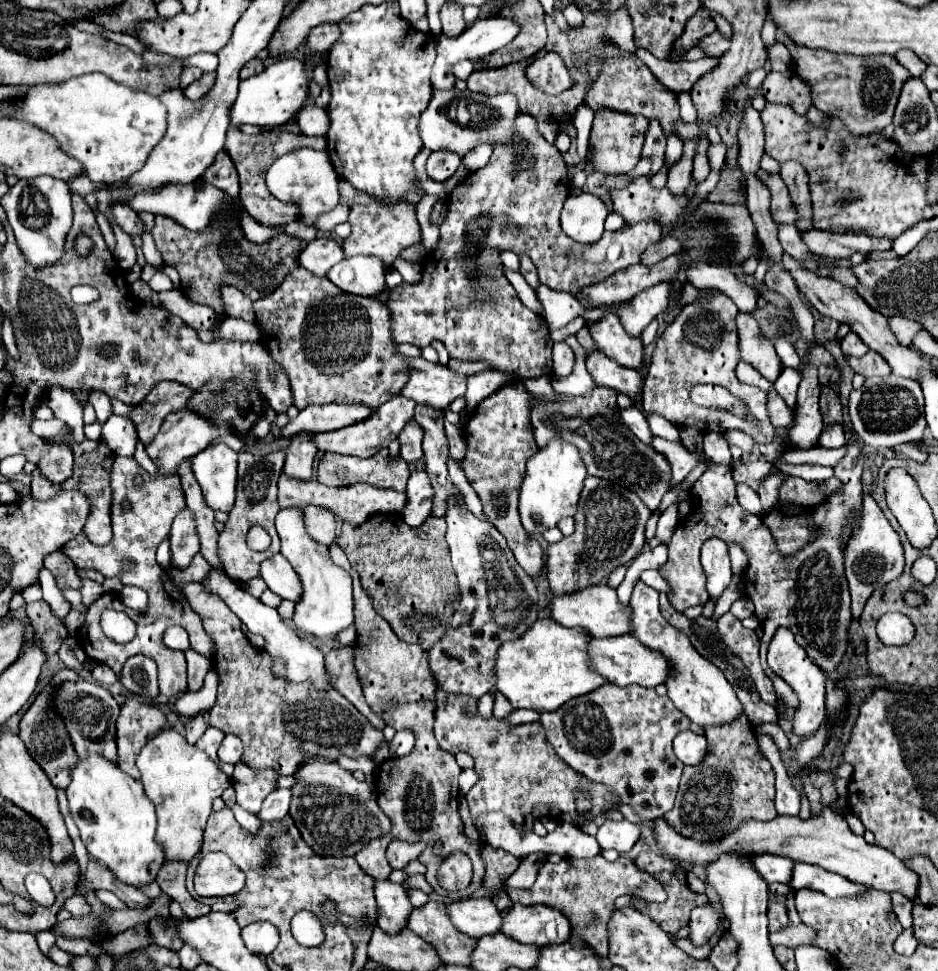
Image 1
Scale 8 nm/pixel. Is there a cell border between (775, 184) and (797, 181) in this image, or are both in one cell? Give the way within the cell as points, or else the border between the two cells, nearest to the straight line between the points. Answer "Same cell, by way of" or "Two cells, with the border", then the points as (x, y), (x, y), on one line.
Two cells, with the border (780, 174), (780, 177), (788, 186), (791, 202), (793, 202), (794, 207), (797, 207), (797, 212), (799, 213), (799, 219), (795, 225)

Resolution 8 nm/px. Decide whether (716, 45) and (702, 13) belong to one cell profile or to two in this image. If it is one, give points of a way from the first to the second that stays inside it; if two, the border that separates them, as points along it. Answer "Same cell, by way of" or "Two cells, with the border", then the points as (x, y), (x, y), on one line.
Two cells, with the border (695, 46), (697, 40), (700, 40), (702, 37), (705, 36), (710, 36), (717, 30)

